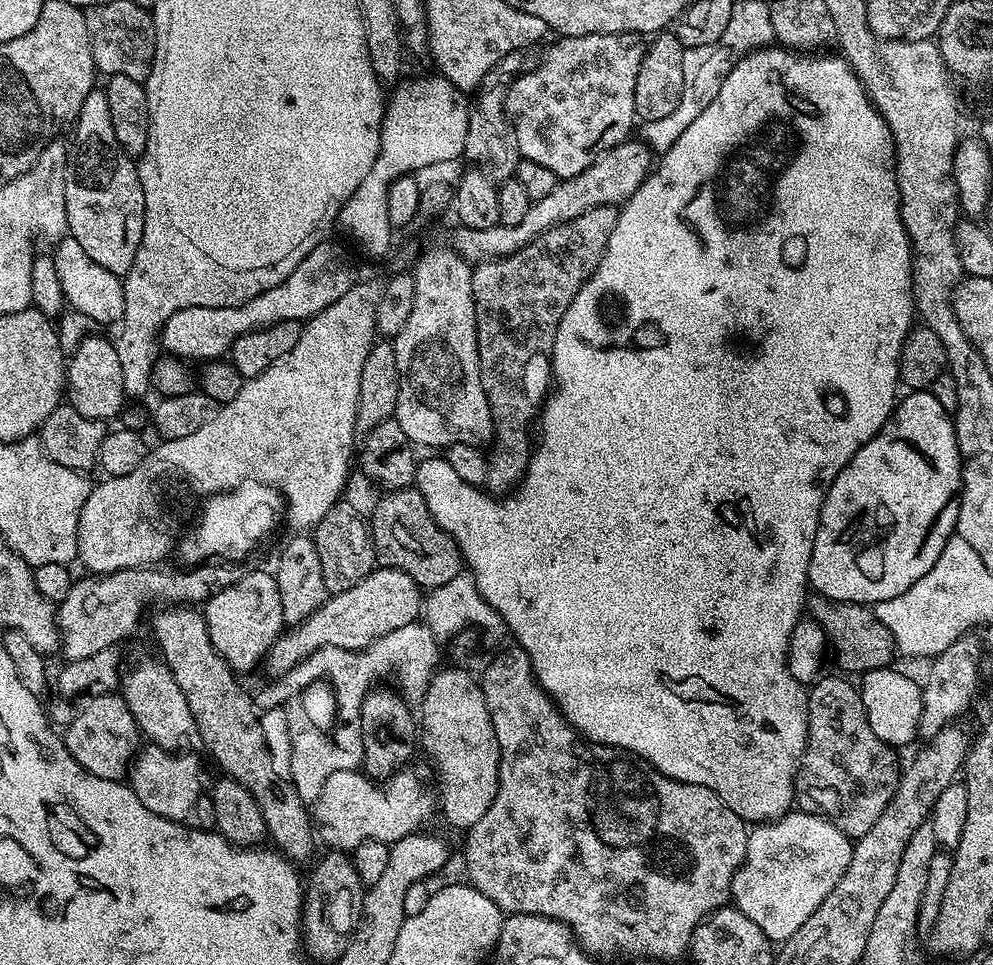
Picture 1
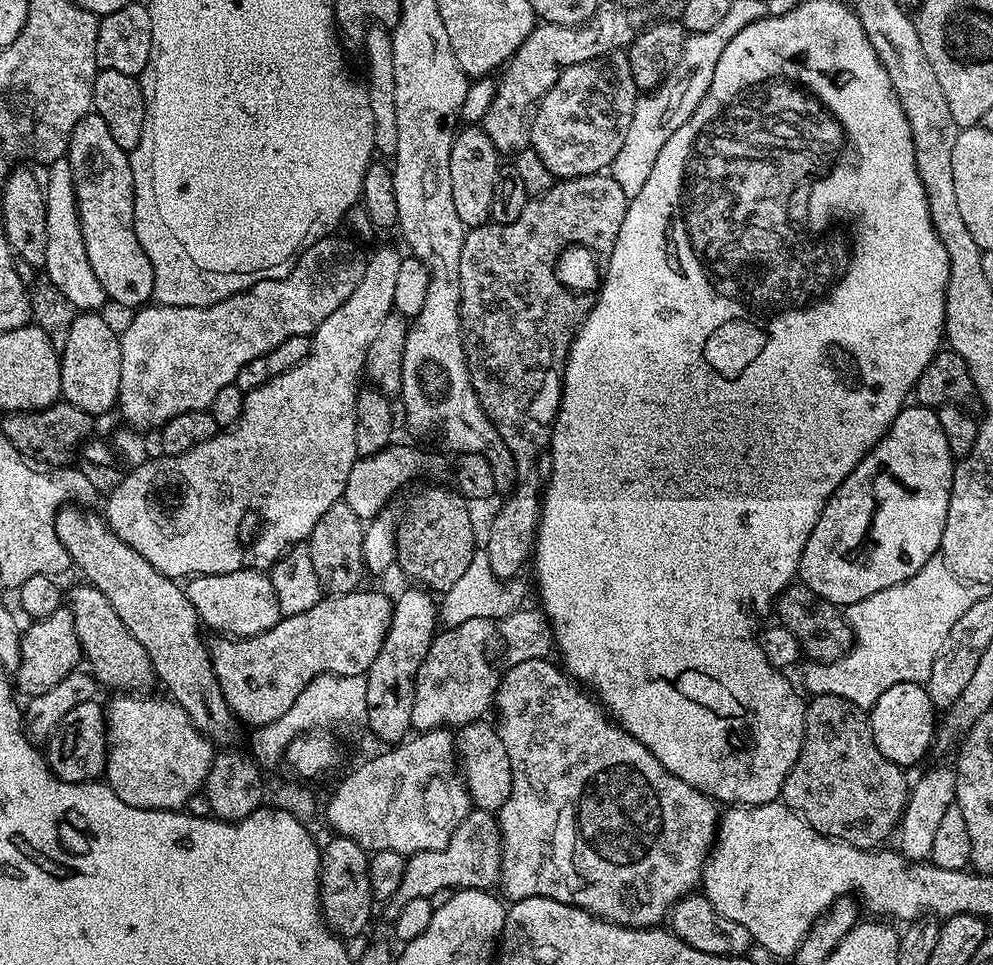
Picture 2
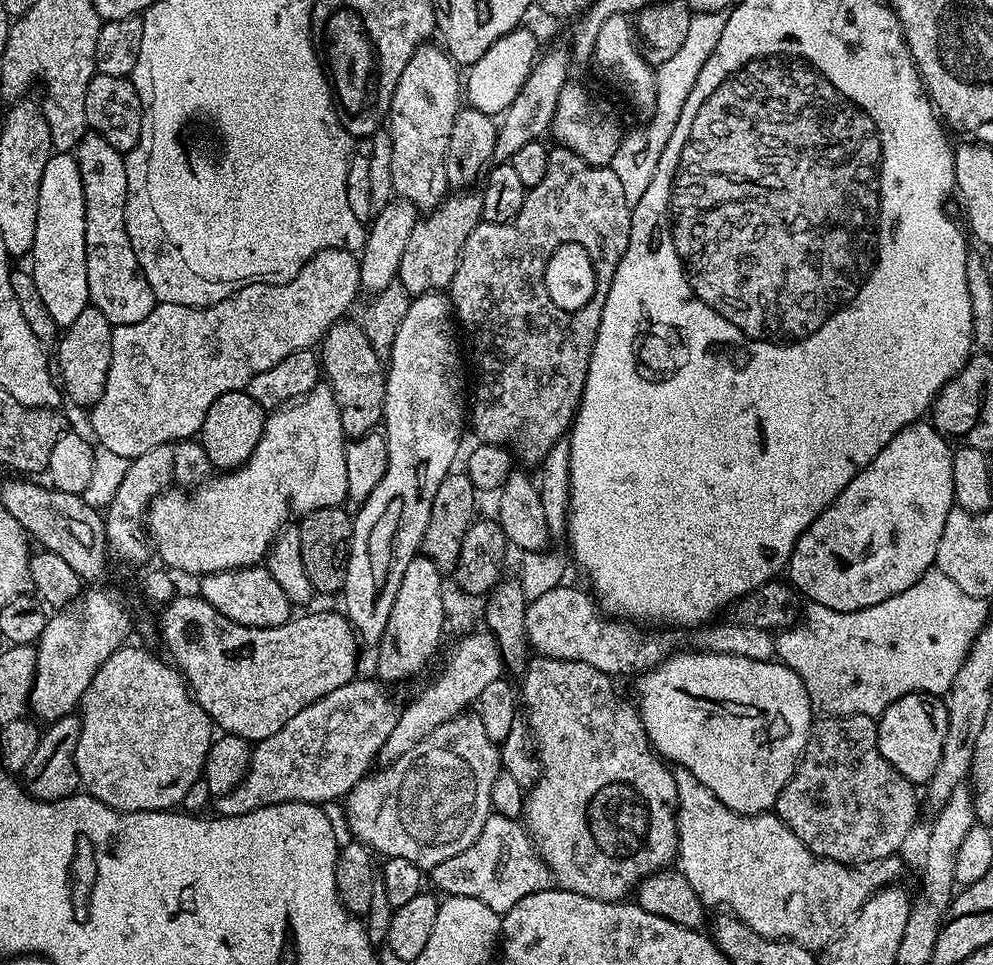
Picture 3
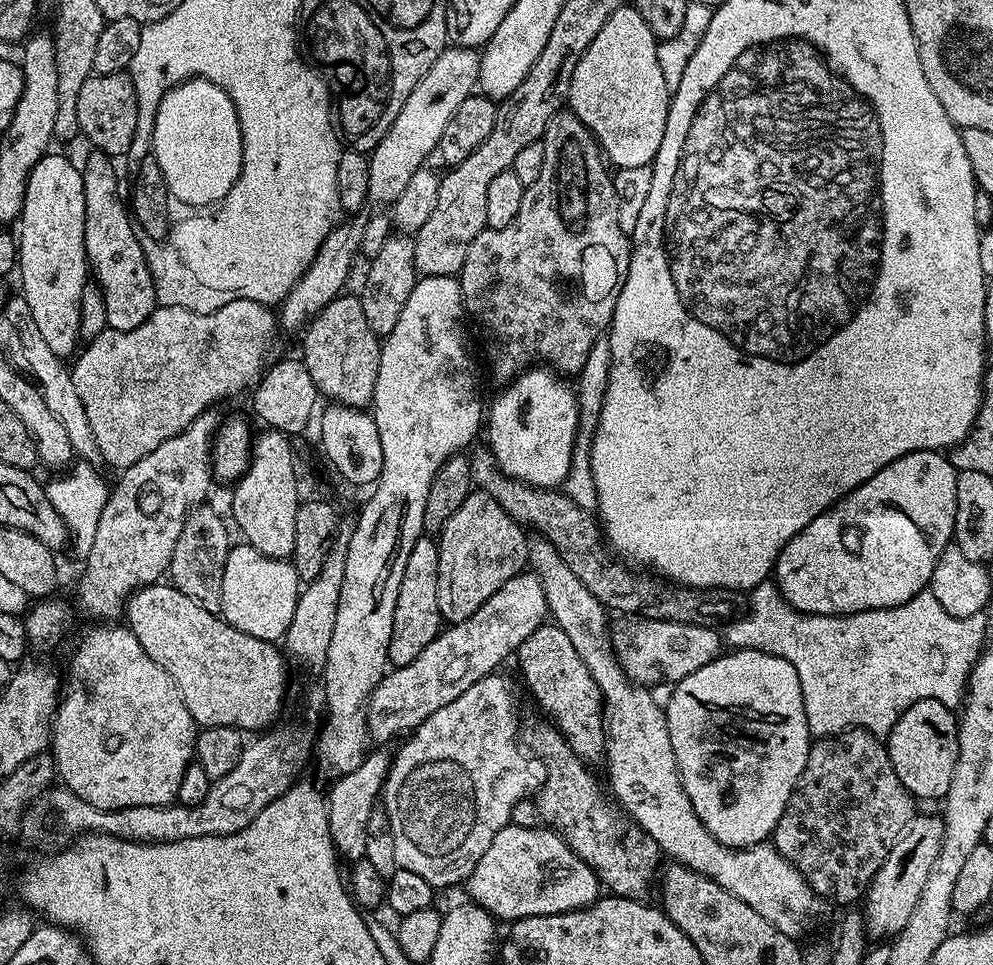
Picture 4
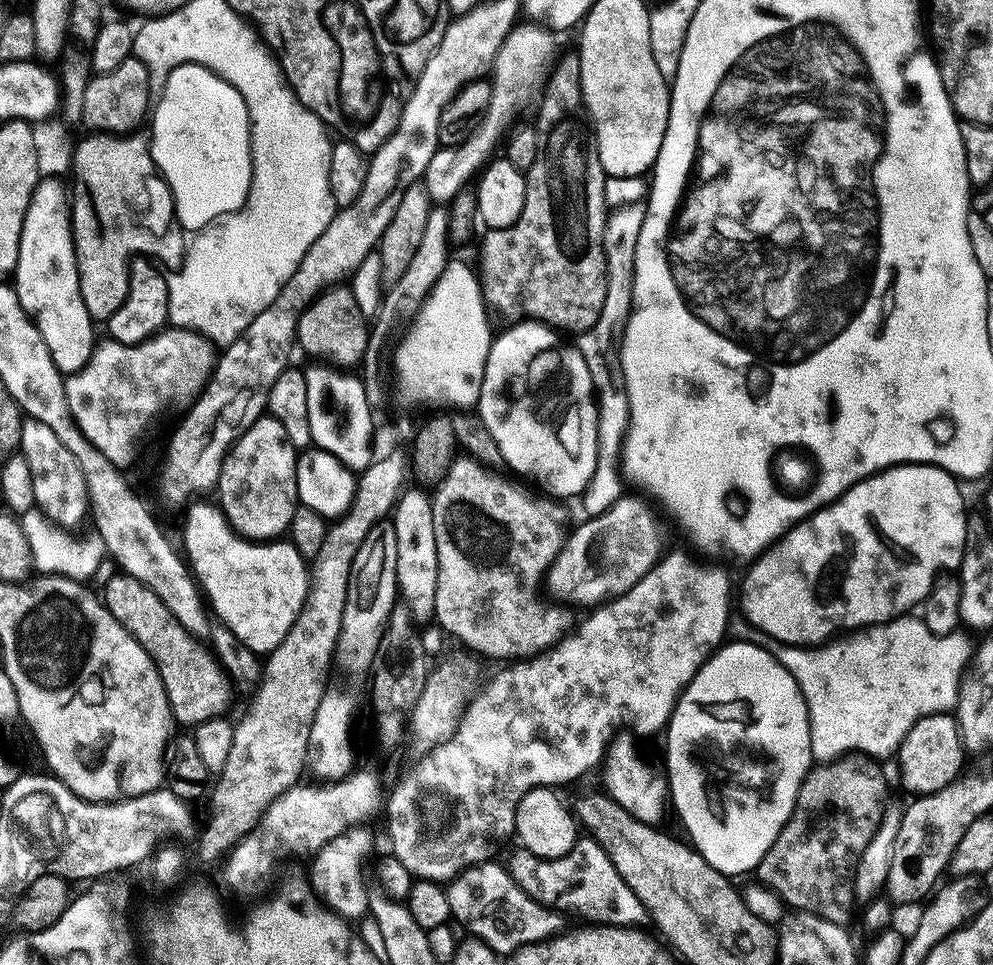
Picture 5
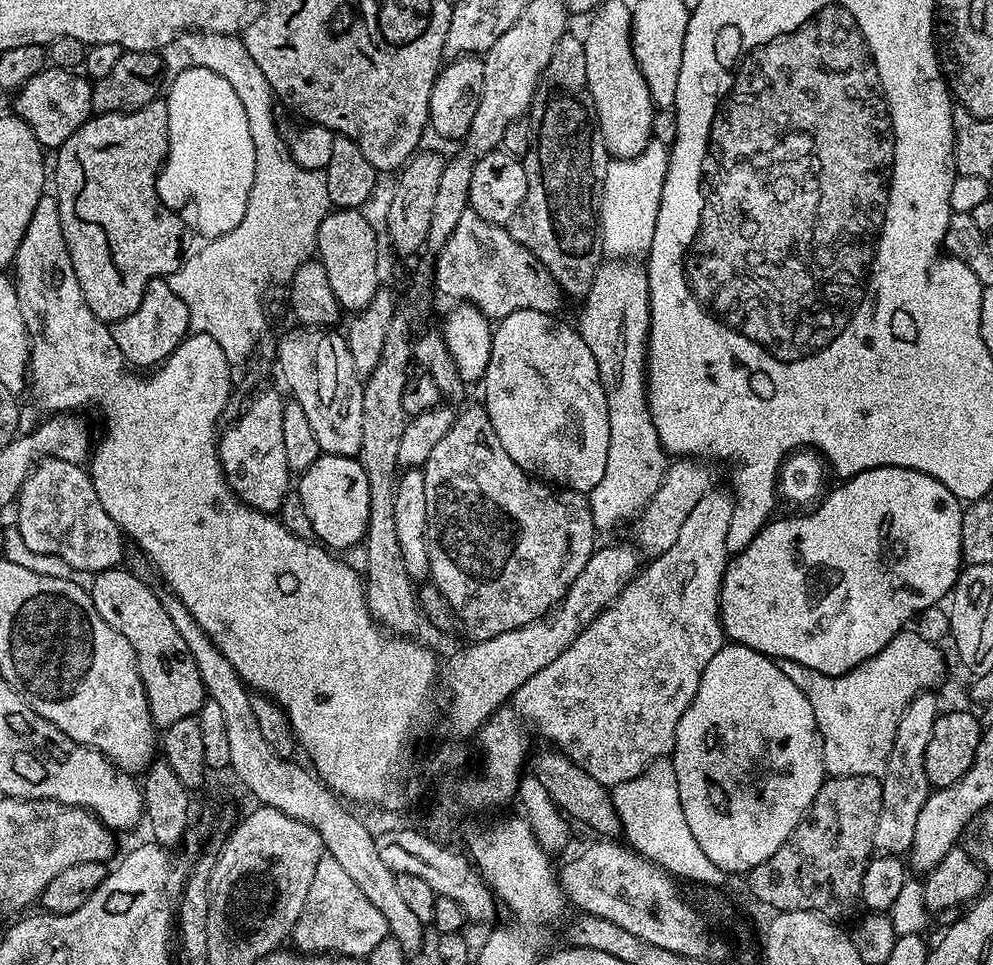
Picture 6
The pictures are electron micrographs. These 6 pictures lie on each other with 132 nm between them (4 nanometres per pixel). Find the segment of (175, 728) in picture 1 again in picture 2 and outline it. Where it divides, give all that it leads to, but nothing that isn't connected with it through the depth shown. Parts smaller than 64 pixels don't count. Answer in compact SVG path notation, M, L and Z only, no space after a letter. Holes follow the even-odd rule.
M79 582L72 588L72 593L67 593L66 607L72 612L74 630L78 634L80 650L83 659L88 660L87 667L96 678L97 685L108 688L117 688L120 694L140 694L151 684L157 683L156 671L150 662L150 654L146 654L142 642L126 630L122 618L118 618L114 606L93 584Z

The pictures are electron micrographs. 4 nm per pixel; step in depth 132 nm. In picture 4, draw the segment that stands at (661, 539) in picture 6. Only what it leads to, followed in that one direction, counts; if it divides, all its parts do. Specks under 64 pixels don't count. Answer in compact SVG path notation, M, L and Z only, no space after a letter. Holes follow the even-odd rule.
M525 570L509 580L499 581L494 594L490 594L470 618L449 623L410 666L392 668L381 678L366 701L369 737L373 741L392 740L415 730L434 710L450 706L450 702L454 702L458 694L466 694L474 682L493 675L499 669L496 667L507 656L509 659L520 644L545 623L548 615L548 599L535 571Z

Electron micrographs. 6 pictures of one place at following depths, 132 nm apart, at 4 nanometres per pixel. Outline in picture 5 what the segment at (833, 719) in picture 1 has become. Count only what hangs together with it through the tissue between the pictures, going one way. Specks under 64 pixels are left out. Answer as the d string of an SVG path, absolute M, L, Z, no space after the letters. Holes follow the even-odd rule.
M845 754L838 760L817 763L802 782L802 786L798 790L798 798L794 802L794 810L790 814L786 826L782 826L778 838L774 838L774 846L770 846L770 850L766 850L762 862L754 869L755 875L760 875L757 876L759 881L776 892L789 909L812 912L814 915L821 916L822 919L829 920L838 925L844 926L848 924L847 920L852 916L852 904L854 905L852 891L854 890L854 878L856 877L856 863L862 858L862 850L866 850L866 846L870 846L870 838L874 838L874 834L884 818L886 805L889 803L889 801L887 802L888 780L884 777L883 770L876 764L879 763L870 756Z

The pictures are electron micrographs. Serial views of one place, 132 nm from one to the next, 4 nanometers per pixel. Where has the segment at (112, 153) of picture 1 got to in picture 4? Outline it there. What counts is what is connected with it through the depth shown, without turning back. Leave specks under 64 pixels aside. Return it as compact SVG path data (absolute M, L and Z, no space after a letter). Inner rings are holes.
M92 150L88 156L83 157L82 171L84 173L84 197L86 198L86 230L84 241L86 242L86 254L88 255L88 267L95 283L102 290L102 298L106 302L106 322L109 328L114 330L134 330L150 318L150 314L158 307L155 296L154 280L143 256L143 246L138 233L137 225L126 207L126 200L120 197L120 180L116 177L116 168L113 157L104 152Z

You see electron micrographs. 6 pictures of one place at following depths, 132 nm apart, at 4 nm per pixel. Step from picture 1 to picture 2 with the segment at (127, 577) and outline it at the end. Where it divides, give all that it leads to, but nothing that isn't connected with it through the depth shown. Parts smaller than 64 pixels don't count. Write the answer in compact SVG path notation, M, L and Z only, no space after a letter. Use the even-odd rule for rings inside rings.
M66 606L54 610L54 614L44 620L33 621L30 626L21 633L22 658L14 676L17 691L21 691L26 698L42 694L50 690L50 686L58 686L62 678L77 671L79 664L76 663L81 663L82 660L78 634L74 630L74 618Z

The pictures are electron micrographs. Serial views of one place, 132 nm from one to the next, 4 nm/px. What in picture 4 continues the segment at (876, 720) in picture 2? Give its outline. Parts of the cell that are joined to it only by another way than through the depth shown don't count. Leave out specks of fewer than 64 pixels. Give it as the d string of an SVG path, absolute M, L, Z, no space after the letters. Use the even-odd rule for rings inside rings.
M923 700L907 708L888 732L886 747L894 774L898 774L904 789L917 801L940 802L950 790L958 758L957 727L958 716L953 709L937 700Z

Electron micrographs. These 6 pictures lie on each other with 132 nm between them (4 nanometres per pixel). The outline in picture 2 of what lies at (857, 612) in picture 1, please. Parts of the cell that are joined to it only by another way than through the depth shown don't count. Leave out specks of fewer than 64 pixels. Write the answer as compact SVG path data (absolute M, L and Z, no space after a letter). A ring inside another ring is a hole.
M793 582L780 593L775 605L775 615L780 615L779 623L792 631L800 639L802 652L812 662L835 662L852 647L854 637L848 625L847 615L837 605L814 594L805 584Z

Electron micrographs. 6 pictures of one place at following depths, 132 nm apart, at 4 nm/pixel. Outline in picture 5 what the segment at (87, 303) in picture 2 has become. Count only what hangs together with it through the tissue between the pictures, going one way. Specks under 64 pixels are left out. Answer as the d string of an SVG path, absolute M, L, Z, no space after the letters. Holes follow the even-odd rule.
M44 178L39 181L30 198L29 208L22 222L20 248L14 273L14 287L26 314L34 322L38 334L42 334L42 342L46 342L46 350L50 350L50 358L54 358L54 368L65 374L76 372L89 358L92 349L98 343L98 335L92 327L94 321L86 310L86 302L82 302L82 290L78 286L78 262L72 237L72 205L70 192L60 180Z

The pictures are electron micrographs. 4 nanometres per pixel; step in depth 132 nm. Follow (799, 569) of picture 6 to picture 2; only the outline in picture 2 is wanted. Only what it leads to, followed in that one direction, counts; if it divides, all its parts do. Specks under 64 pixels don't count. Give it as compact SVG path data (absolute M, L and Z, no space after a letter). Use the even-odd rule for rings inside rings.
M905 406L900 409L900 413L896 415L894 422L888 428L887 434L865 454L862 462L858 462L858 466L854 466L854 470L842 481L838 486L838 490L834 490L834 494L826 502L826 506L810 534L810 538L806 542L806 546L802 550L798 573L799 583L805 584L807 588L814 590L814 594L826 598L834 605L847 606L854 602L862 602L866 598L870 598L870 594L878 594L878 590L898 586L902 582L909 580L914 574L918 574L918 570L922 570L922 566L926 566L926 562L930 562L940 552L942 534L946 530L946 516L950 510L954 457L950 446L946 442L946 434L942 430L939 415L931 407L915 407Z

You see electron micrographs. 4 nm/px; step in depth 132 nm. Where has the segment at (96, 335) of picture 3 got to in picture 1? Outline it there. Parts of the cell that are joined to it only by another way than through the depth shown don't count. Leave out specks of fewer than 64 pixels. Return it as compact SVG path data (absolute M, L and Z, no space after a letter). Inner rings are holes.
M87 335L67 357L66 400L78 414L86 414L86 418L111 422L121 415L126 404L122 363L118 362L118 350L113 341L96 335Z

